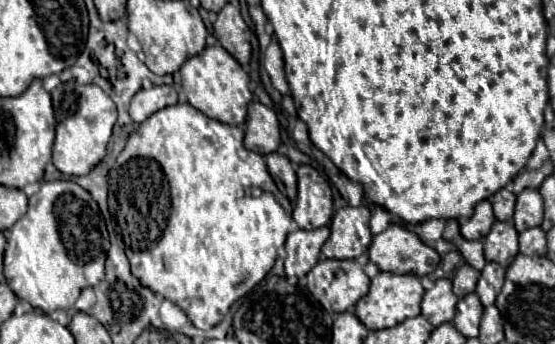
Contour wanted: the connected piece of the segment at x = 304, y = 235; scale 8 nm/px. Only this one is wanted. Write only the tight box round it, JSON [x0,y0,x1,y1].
[285,227,329,277]

